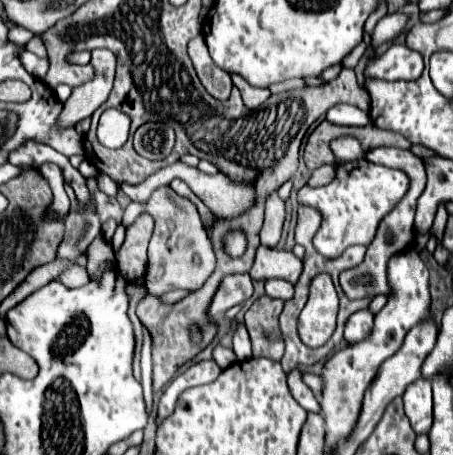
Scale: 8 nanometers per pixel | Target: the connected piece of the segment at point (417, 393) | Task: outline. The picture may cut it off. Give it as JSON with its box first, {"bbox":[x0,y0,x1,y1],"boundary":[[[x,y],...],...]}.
{"bbox":[402,377,432,433],"boundary":[[[420,377],[418,381],[410,383],[402,395],[406,417],[412,423],[416,433],[428,433],[432,425],[432,389],[430,381]]]}

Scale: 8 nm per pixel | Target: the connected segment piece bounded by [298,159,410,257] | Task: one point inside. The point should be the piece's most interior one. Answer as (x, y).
(361, 194)

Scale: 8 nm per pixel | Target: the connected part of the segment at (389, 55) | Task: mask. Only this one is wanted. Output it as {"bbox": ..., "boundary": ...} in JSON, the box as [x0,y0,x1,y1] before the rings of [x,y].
{"bbox":[364,43,424,81],"boundary":[[[392,43],[382,55],[374,55],[366,69],[364,79],[384,79],[384,81],[410,81],[418,79],[424,69],[420,53],[414,53],[406,45]]]}

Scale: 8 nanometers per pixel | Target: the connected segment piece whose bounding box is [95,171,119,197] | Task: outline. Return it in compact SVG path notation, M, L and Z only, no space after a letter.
M100 171L95 176L95 179L97 180L101 191L110 197L116 197L119 190L119 185L114 180Z

